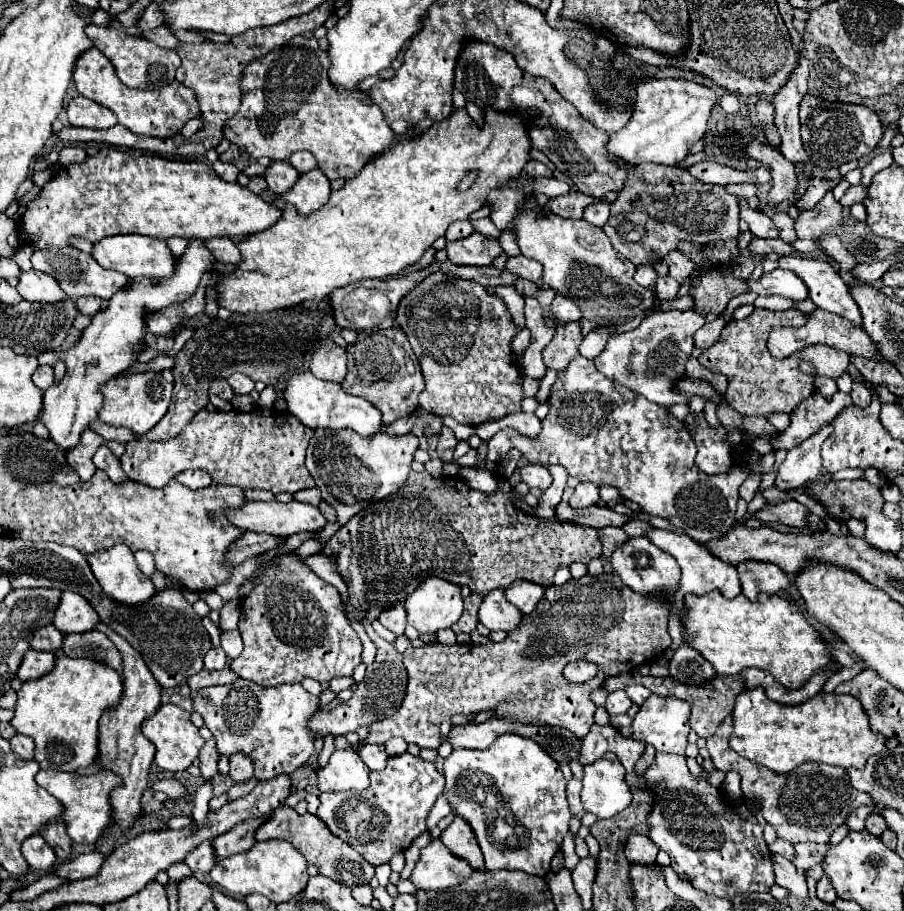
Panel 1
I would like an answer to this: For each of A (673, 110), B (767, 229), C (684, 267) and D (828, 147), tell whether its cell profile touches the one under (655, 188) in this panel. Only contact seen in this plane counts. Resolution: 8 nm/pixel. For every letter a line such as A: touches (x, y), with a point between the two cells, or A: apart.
A: touches (655, 163)
B: touches (739, 208)
C: touches (669, 251)
D: apart

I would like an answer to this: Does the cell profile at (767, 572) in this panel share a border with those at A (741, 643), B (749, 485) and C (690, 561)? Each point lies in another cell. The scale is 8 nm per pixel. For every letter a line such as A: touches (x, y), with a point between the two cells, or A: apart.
A: touches (757, 596)
B: apart
C: touches (738, 578)

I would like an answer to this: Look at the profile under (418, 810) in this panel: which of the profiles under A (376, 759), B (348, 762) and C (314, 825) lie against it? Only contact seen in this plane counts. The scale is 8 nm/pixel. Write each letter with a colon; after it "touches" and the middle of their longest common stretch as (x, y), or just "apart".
A: touches (383, 768)
B: touches (366, 787)
C: touches (344, 841)

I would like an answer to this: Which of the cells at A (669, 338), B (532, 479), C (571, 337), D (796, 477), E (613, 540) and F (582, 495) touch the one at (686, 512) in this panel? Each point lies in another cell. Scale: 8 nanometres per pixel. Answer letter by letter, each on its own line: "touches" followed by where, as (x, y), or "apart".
A: touches (627, 388)
B: touches (535, 463)
C: touches (568, 363)
D: apart
E: apart
F: touches (591, 483)

